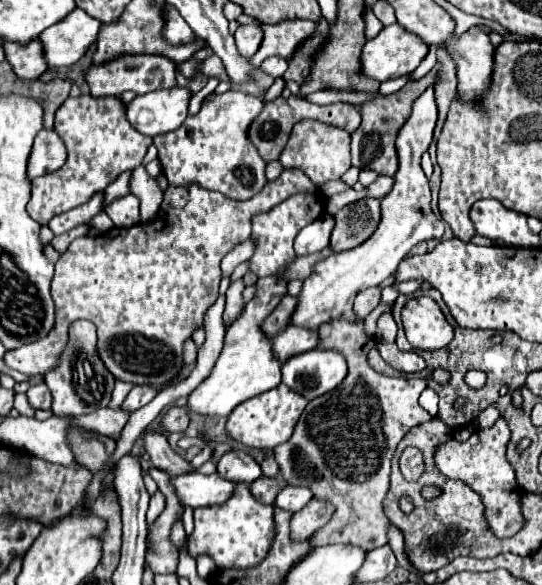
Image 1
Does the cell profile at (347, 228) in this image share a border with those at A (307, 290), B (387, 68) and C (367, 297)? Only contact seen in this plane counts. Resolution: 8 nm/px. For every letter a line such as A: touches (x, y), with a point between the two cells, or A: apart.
A: touches (368, 237)
B: apart
C: apart

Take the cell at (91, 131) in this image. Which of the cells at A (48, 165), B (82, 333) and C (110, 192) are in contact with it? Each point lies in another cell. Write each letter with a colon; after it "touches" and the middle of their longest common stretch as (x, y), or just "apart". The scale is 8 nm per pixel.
A: touches (65, 158)
B: apart
C: touches (117, 176)

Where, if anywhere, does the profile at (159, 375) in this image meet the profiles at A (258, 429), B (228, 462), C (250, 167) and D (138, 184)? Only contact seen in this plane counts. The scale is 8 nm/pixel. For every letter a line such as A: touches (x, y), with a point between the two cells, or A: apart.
A: apart
B: apart
C: touches (218, 191)
D: touches (159, 210)

